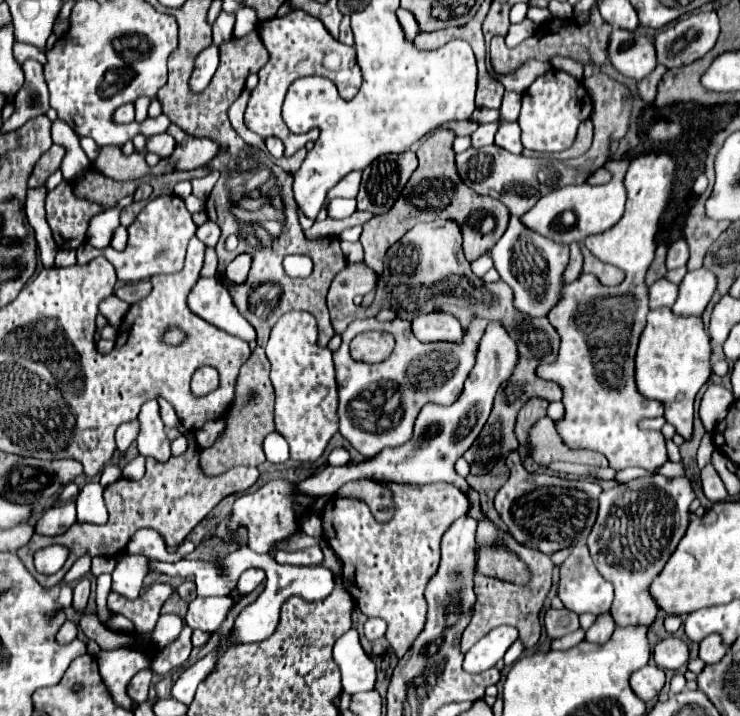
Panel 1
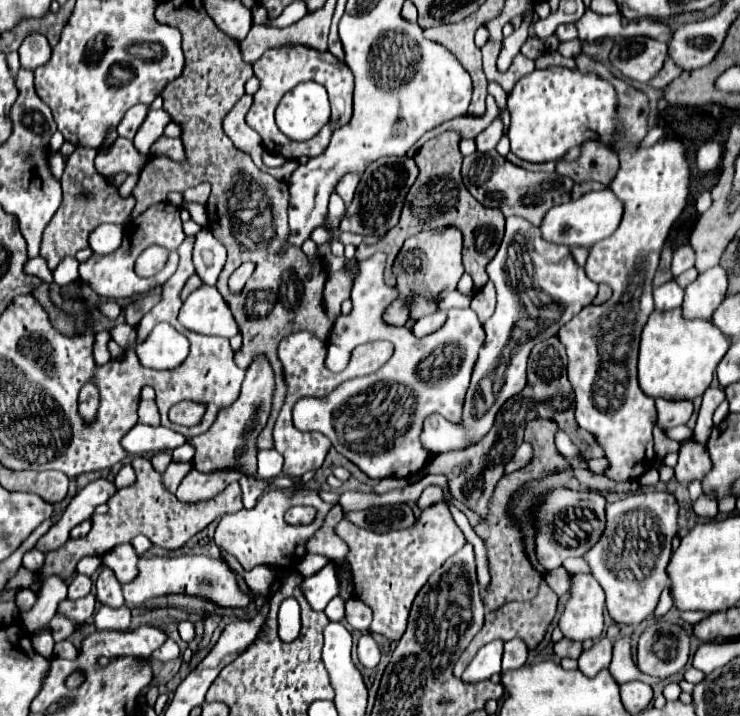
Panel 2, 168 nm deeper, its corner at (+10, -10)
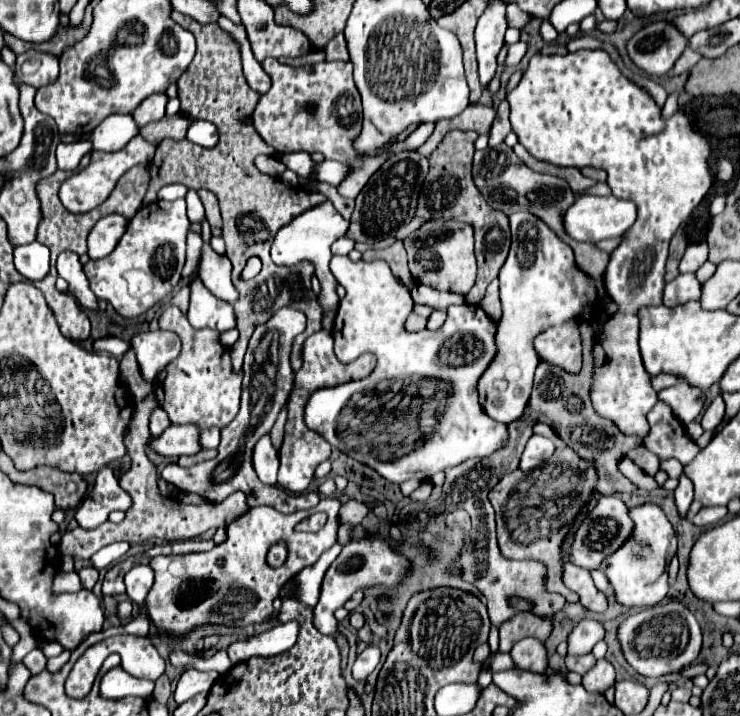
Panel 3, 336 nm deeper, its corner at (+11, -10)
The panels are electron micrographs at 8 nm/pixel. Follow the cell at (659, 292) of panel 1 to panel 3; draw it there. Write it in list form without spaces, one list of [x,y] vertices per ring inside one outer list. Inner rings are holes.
[[[683,273],[675,281],[667,283],[665,295],[663,295],[663,305],[667,307],[677,307],[687,301],[699,299],[701,297],[701,283],[697,281],[695,273]]]

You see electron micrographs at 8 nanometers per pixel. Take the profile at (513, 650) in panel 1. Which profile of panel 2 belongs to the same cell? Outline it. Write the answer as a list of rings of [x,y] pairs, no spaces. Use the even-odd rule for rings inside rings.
[[[514,638],[504,643],[502,656],[502,671],[519,669],[528,658],[529,649],[521,639]]]

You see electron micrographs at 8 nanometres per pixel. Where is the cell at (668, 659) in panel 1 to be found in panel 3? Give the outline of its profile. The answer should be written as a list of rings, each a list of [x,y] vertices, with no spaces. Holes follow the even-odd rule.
[[[663,599],[661,603],[629,615],[617,629],[623,657],[643,677],[663,677],[689,667],[701,649],[701,627],[695,615],[679,601]]]

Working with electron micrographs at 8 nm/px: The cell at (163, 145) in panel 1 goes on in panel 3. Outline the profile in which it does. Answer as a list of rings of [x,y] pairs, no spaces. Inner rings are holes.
[[[141,135],[133,137],[123,149],[115,151],[115,153],[107,153],[107,151],[93,151],[91,153],[91,161],[83,171],[77,171],[71,175],[69,181],[65,181],[59,189],[59,197],[61,203],[71,211],[71,213],[85,213],[95,209],[97,205],[101,205],[109,193],[115,189],[117,181],[121,179],[121,175],[125,175],[131,167],[135,165],[147,165],[155,155],[155,145],[147,143]]]

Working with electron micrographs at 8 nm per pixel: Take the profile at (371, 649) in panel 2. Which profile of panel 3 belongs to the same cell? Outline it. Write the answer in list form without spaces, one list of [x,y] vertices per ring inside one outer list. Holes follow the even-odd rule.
[[[367,647],[361,655],[357,655],[357,661],[353,663],[353,679],[361,681],[367,675],[371,675],[379,663],[379,657],[381,657],[381,653],[377,647]]]

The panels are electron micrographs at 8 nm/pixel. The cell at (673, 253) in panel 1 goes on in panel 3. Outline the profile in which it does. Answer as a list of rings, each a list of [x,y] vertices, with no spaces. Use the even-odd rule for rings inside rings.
[[[697,243],[697,245],[689,245],[683,259],[681,259],[681,265],[679,265],[679,271],[681,273],[689,273],[689,271],[697,271],[705,261],[707,261],[707,255],[709,255],[709,247],[707,243]]]

